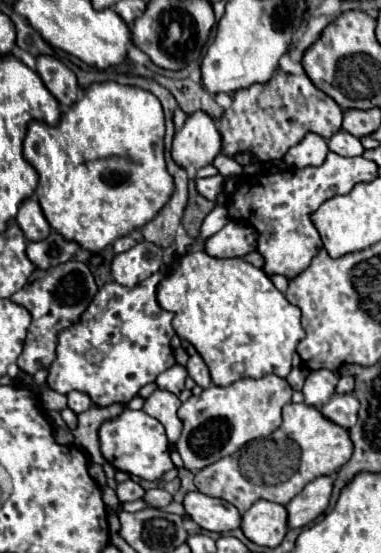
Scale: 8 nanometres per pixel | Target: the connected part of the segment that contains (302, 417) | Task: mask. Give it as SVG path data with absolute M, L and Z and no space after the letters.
M287 404L283 424L265 438L245 444L239 452L225 456L195 474L195 486L207 496L217 496L245 514L257 500L287 504L307 482L335 474L353 454L349 432L327 420L317 408L307 404Z

